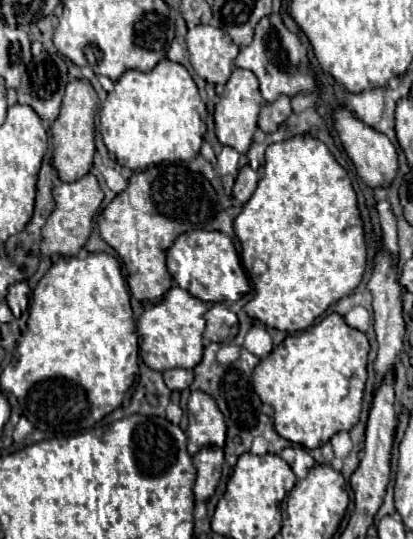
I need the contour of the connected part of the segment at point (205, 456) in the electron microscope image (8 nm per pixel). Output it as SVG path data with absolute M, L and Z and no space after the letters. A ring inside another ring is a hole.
M204 447L200 449L200 453L196 453L194 457L194 465L198 469L198 477L194 483L194 495L196 501L206 501L222 475L222 463L224 463L224 451L216 449L216 447Z

